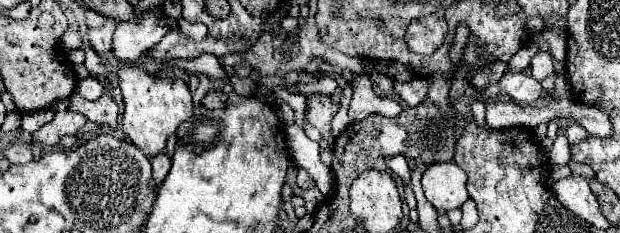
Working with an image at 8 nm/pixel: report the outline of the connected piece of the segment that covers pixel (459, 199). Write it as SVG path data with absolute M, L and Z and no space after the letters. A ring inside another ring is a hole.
M433 163L423 173L423 191L437 211L461 207L467 199L467 175L455 163Z

